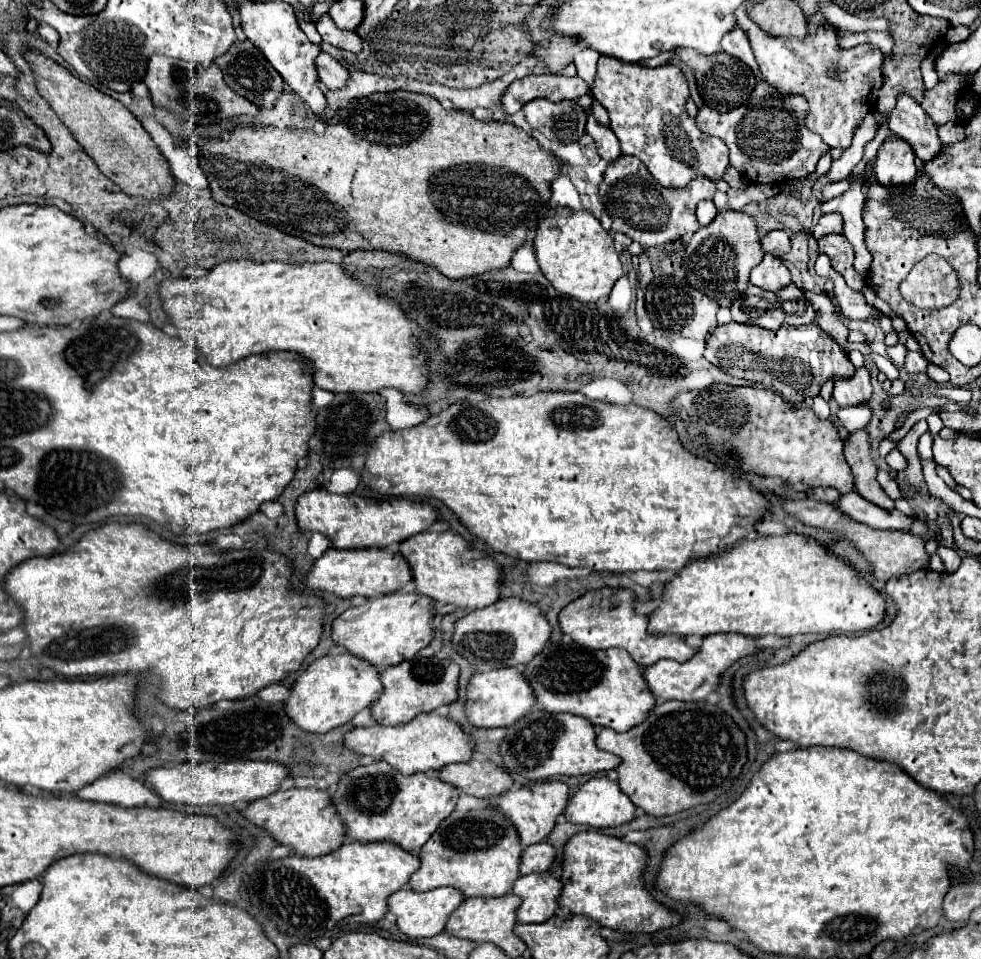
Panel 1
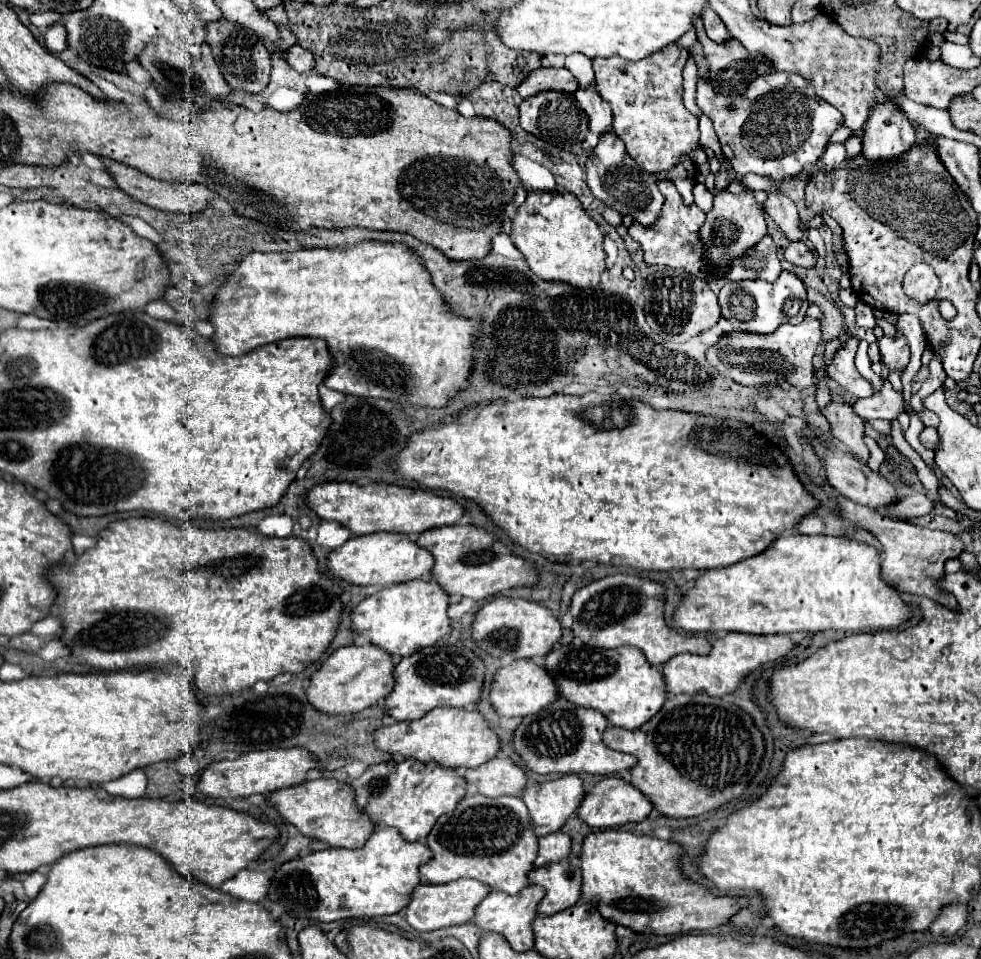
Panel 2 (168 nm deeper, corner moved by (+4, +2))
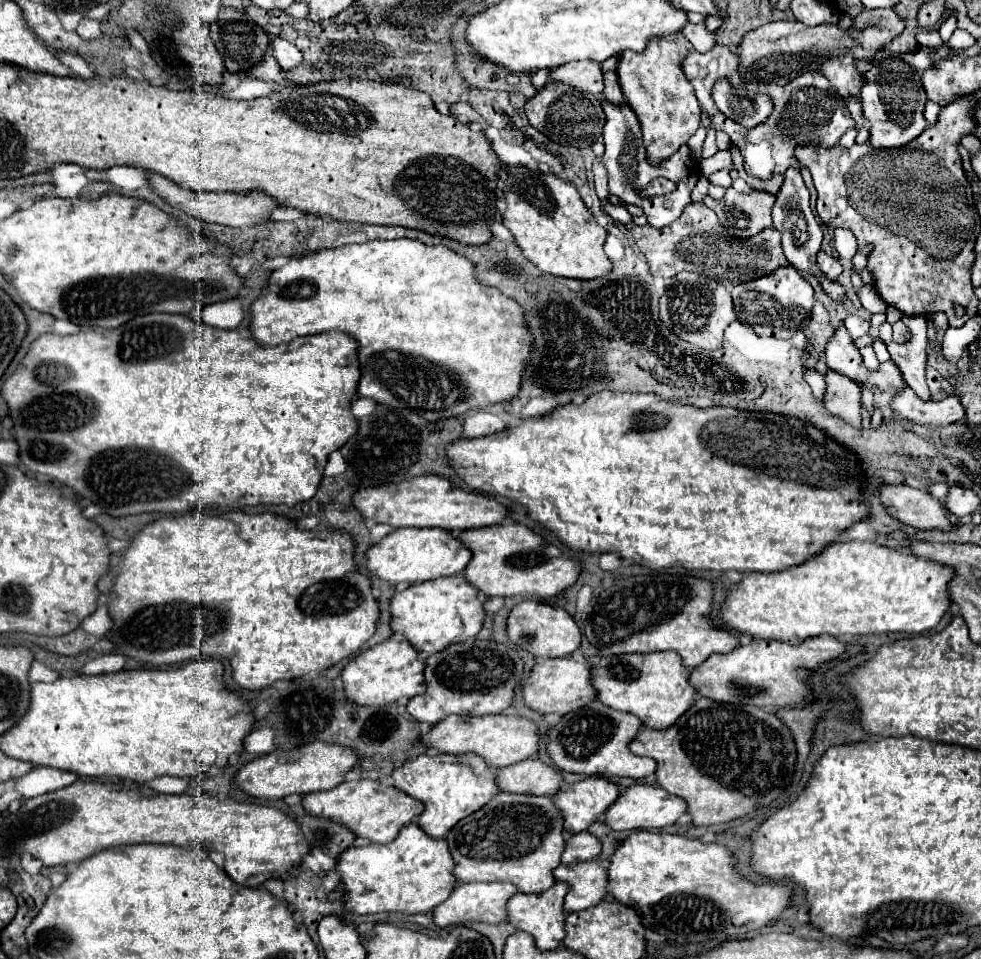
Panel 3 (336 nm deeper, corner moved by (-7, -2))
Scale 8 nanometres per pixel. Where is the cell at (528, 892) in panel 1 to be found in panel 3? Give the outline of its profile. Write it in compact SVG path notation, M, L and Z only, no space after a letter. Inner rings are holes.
M596 860L578 862L578 864L560 864L554 870L554 878L570 884L570 890L564 898L566 912L578 912L596 906L606 896L606 868Z

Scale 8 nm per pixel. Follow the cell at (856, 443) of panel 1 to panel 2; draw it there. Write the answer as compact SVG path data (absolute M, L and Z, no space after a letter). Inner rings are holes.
M831 396L831 402L821 412L831 424L831 434L841 440L853 456L857 456L861 462L867 462L869 450L863 442L865 422L853 414L853 406L845 402L843 396Z

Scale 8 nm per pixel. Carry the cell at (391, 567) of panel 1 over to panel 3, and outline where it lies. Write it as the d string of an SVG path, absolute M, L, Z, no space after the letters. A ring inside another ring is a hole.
M400 528L384 536L366 552L368 572L390 584L398 582L416 584L442 576L454 576L460 574L468 562L470 562L468 548L460 546L454 534L448 534L446 530L440 528Z

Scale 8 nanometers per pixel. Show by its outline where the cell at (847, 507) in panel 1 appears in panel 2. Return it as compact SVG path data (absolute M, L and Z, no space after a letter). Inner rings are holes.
M909 494L907 498L901 498L901 502L897 502L897 506L889 506L887 516L895 516L899 520L907 520L907 518L915 518L915 516L925 516L935 508L935 502L921 494Z

